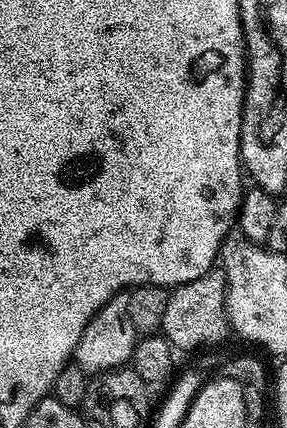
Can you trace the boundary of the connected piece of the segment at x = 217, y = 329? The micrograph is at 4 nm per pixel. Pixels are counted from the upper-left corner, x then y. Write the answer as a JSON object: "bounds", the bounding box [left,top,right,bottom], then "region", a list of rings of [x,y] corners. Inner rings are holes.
{"bounds":[162,270,230,352],"region":[[[220,270],[207,272],[202,278],[194,278],[194,282],[178,284],[171,289],[166,314],[162,316],[162,335],[173,349],[192,352],[207,344],[220,344],[230,336],[224,289],[224,273]]]}

